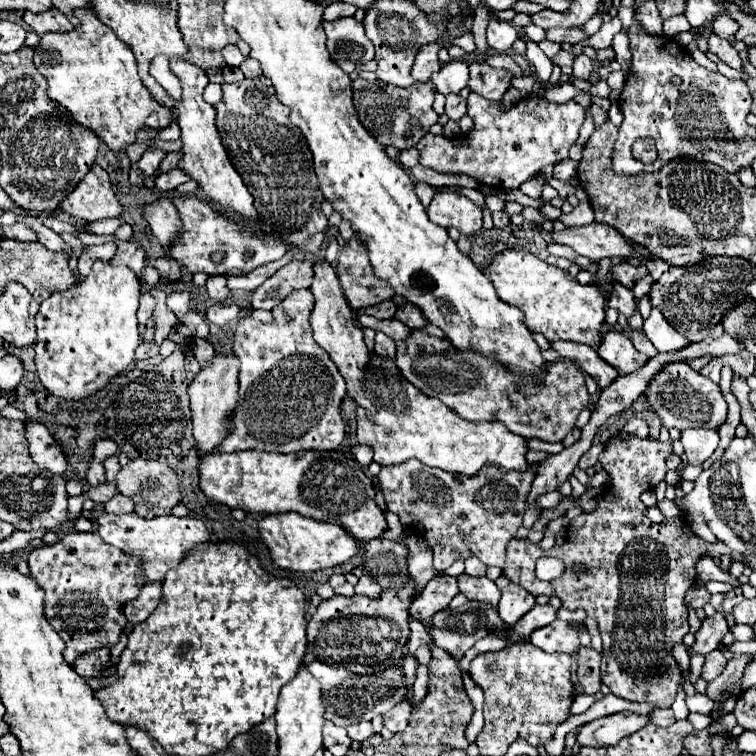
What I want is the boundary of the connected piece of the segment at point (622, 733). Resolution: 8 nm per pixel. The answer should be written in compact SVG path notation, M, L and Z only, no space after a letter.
M629 711L607 715L591 723L579 725L579 731L575 733L575 743L579 743L581 747L617 745L623 737L633 735L637 729L641 729L647 723L649 723L647 717L629 713Z

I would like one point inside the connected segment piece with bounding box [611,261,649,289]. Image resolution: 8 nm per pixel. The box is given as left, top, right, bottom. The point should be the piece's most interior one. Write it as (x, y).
(624, 273)

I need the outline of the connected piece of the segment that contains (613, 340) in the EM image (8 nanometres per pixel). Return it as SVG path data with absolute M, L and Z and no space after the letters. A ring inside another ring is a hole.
M613 327L601 335L597 353L603 361L613 365L619 373L631 373L631 371L643 367L643 363L647 363L647 359L649 359L647 355L643 355L641 351L637 351L631 345L627 333L619 327Z

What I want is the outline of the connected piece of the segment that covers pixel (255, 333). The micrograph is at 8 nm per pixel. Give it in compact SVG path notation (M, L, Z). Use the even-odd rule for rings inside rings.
M293 291L279 307L273 307L273 323L265 325L255 319L241 319L233 339L233 353L241 361L239 369L239 405L231 415L231 429L215 449L219 453L233 453L243 449L275 451L275 453L299 453L307 449L331 451L337 449L345 439L345 423L339 413L341 399L345 397L345 379L339 375L335 363L331 369L329 355L313 341L309 325L311 313L311 291Z

